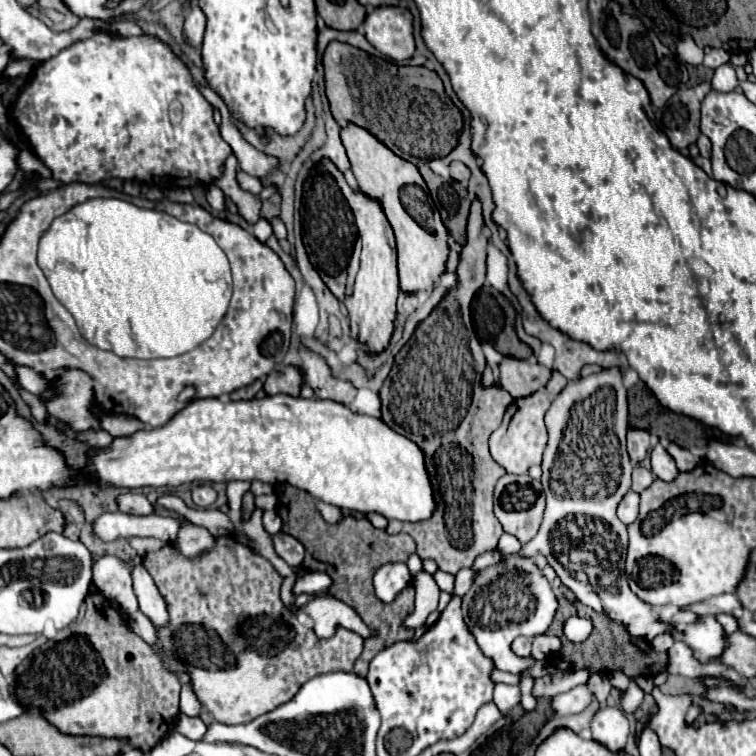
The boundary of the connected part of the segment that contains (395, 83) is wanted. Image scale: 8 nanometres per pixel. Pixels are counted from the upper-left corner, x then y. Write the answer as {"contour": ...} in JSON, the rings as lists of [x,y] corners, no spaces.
{"contour":[[[331,41],[327,45],[323,53],[323,67],[325,67],[325,95],[329,99],[331,115],[339,125],[345,125],[347,121],[361,125],[363,129],[371,131],[381,143],[393,149],[393,153],[407,161],[411,161],[411,155],[423,161],[443,157],[457,145],[457,137],[463,127],[463,117],[461,111],[447,97],[437,73],[425,67],[395,65],[385,57],[369,55],[341,41]]]}

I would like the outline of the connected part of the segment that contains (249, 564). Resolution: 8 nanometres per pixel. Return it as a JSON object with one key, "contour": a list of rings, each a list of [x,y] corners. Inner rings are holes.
{"contour":[[[233,535],[219,537],[213,551],[193,561],[185,559],[173,545],[169,545],[143,557],[143,565],[155,579],[157,589],[161,589],[169,619],[185,621],[179,625],[179,629],[173,631],[173,635],[169,635],[169,639],[165,639],[165,627],[159,627],[155,651],[167,671],[189,675],[197,701],[213,721],[225,725],[253,721],[253,717],[269,713],[269,709],[289,701],[289,697],[293,697],[297,689],[309,681],[309,677],[337,669],[351,671],[353,663],[363,651],[363,637],[345,627],[337,627],[333,637],[321,639],[313,629],[301,625],[279,597],[281,575],[275,571],[271,561],[247,545],[241,545]]]}

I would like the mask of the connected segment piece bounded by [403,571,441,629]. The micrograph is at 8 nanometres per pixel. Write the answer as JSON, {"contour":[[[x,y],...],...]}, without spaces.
{"contour":[[[419,571],[413,577],[413,587],[415,587],[415,593],[417,593],[417,601],[415,601],[415,611],[403,621],[405,629],[423,627],[427,615],[437,609],[437,601],[439,601],[439,593],[441,593],[433,575],[429,575],[425,571]]]}

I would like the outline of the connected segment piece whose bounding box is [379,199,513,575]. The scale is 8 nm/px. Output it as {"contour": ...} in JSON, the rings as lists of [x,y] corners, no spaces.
{"contour":[[[473,199],[467,221],[467,241],[457,265],[459,285],[449,289],[429,317],[417,325],[413,337],[405,345],[407,349],[395,355],[389,377],[379,391],[383,423],[411,439],[423,451],[435,497],[435,511],[427,521],[409,523],[391,519],[385,531],[389,535],[401,531],[409,533],[415,539],[417,555],[421,559],[433,559],[441,571],[451,575],[469,567],[485,549],[497,549],[497,541],[503,535],[501,523],[493,515],[493,487],[499,477],[505,475],[505,469],[489,455],[487,441],[471,439],[473,421],[483,395],[495,401],[497,423],[501,423],[505,409],[513,403],[513,397],[501,385],[497,385],[497,389],[495,385],[489,389],[483,387],[479,379],[483,379],[485,361],[477,365],[473,355],[475,329],[471,329],[471,301],[485,281],[489,245],[483,227],[481,203]]]}

